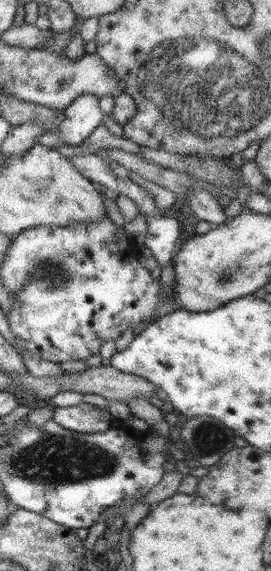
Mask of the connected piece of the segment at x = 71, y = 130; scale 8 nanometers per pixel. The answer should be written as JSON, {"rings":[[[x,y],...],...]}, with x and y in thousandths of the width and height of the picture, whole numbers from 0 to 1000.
{"rings":[[[299,166],[240,191],[236,210],[203,229],[173,228],[129,242],[129,250],[192,259],[207,250],[284,256],[321,243],[387,210],[358,166]]]}

